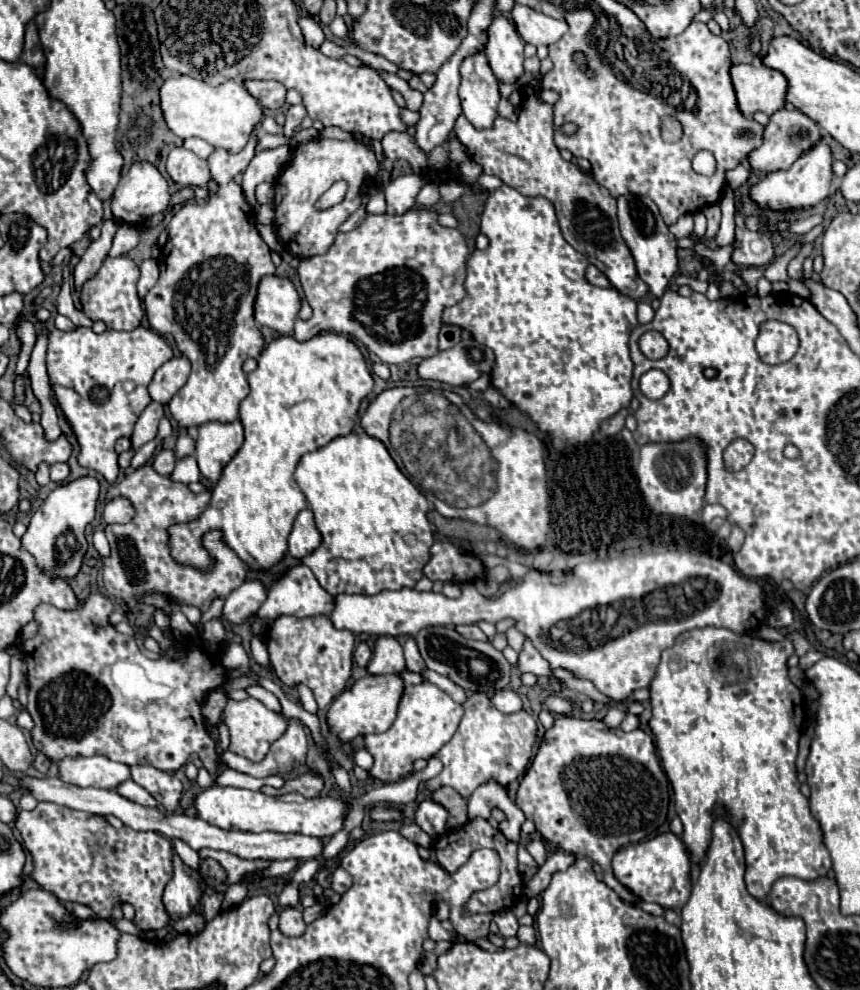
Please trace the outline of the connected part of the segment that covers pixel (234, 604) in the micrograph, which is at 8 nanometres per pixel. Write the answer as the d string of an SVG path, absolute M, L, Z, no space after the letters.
M247 580L237 590L233 590L223 604L223 616L231 624L243 624L257 614L265 602L267 590L259 580Z

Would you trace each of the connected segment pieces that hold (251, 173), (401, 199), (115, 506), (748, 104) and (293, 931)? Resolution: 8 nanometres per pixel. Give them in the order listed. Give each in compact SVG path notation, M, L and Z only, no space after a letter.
M279 146L273 150L263 150L261 154L255 154L251 164L243 172L243 192L247 196L247 202L257 208L255 200L255 186L261 182L275 182L281 174L281 170L287 166L291 158L289 146Z
M407 174L407 176L397 176L391 180L385 188L383 194L387 198L387 214L405 214L413 202L419 190L423 188L423 178L417 174Z
M113 500L105 506L103 518L107 524L115 524L115 522L129 522L129 518L133 518L133 510L129 506L129 502L123 500Z
M737 64L731 66L731 80L745 116L753 116L757 110L771 116L785 106L787 78L779 70L763 64Z
M285 908L279 920L279 932L285 936L301 936L305 932L305 922L297 908Z

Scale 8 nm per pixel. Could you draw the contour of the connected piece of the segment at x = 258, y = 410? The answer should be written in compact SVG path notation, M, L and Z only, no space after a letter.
M319 334L307 342L297 342L293 336L283 336L265 346L259 356L259 366L249 374L249 396L241 402L239 418L245 428L245 442L239 452L229 460L223 468L219 482L213 488L213 496L209 506L201 512L201 516L193 522L171 524L167 528L169 534L169 550L173 560L179 566L191 566L201 572L209 572L213 568L213 558L203 546L203 534L209 530L223 532L223 542L247 564L253 572L269 572L277 562L287 554L287 536L291 526L301 510L307 508L307 498L299 490L293 472L303 454L313 452L325 444L329 444L337 436L345 436L353 430L355 414L359 412L361 402L373 390L373 376L369 366L359 352L359 348L335 334Z

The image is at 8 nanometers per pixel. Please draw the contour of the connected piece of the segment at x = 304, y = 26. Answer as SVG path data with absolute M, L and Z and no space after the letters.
M301 16L301 18L299 18L299 28L301 28L301 32L303 32L305 42L307 42L309 46L313 46L313 48L319 48L321 42L325 40L319 22L313 20L313 18L309 18L309 16Z

